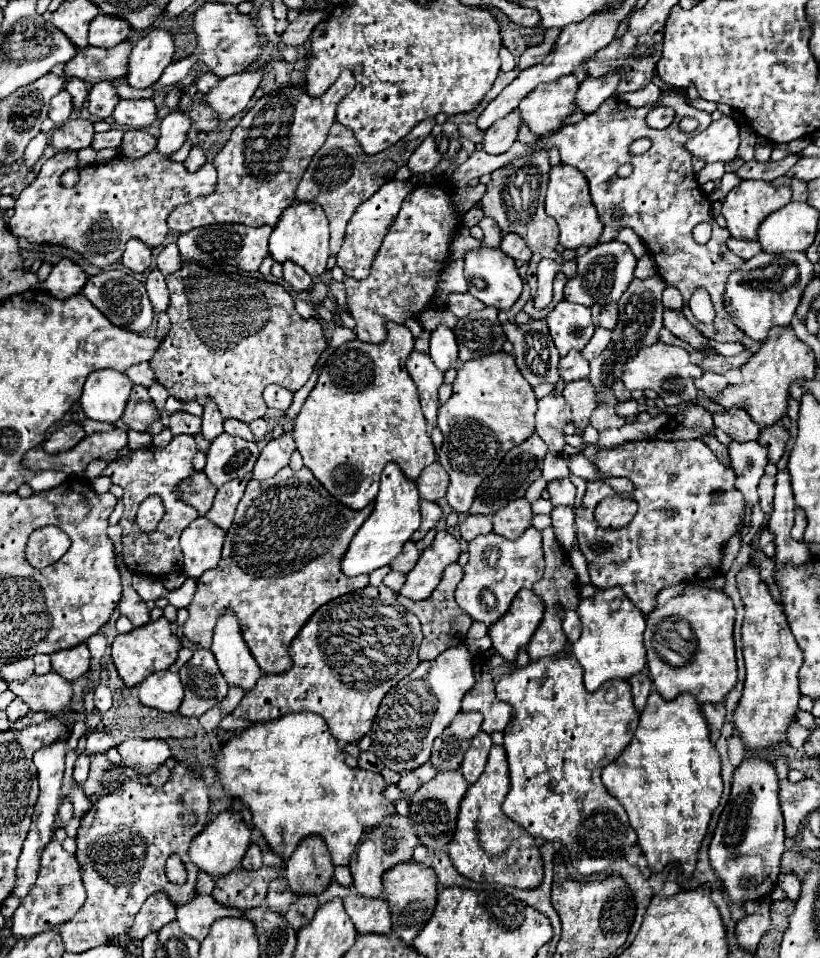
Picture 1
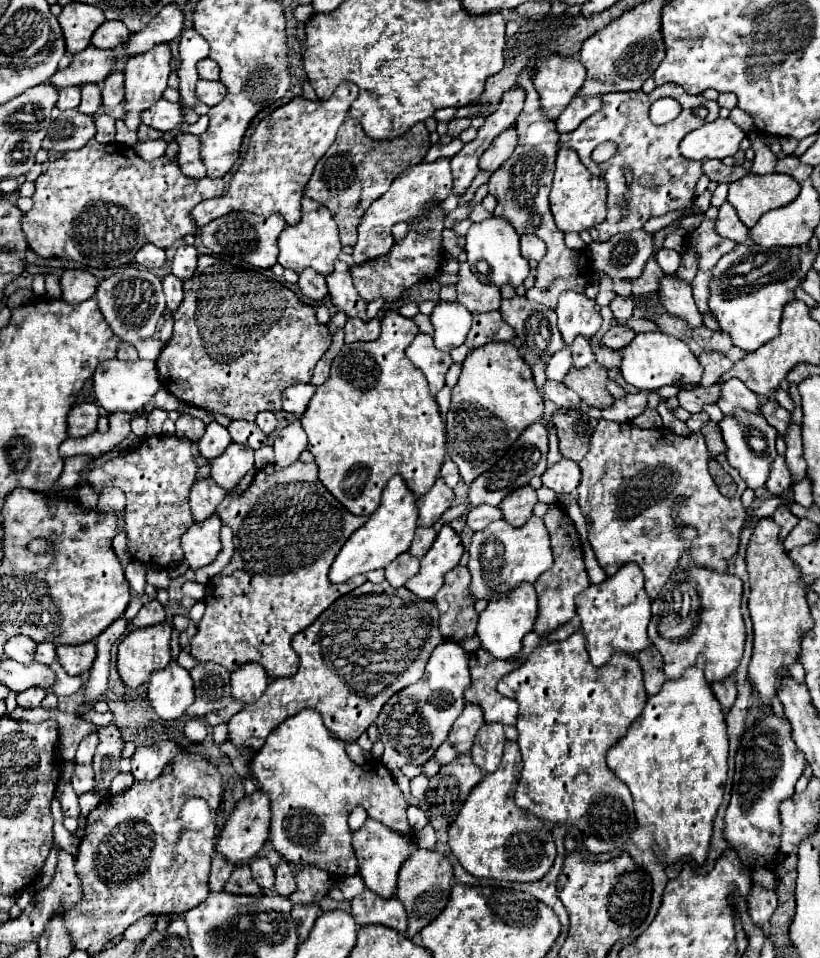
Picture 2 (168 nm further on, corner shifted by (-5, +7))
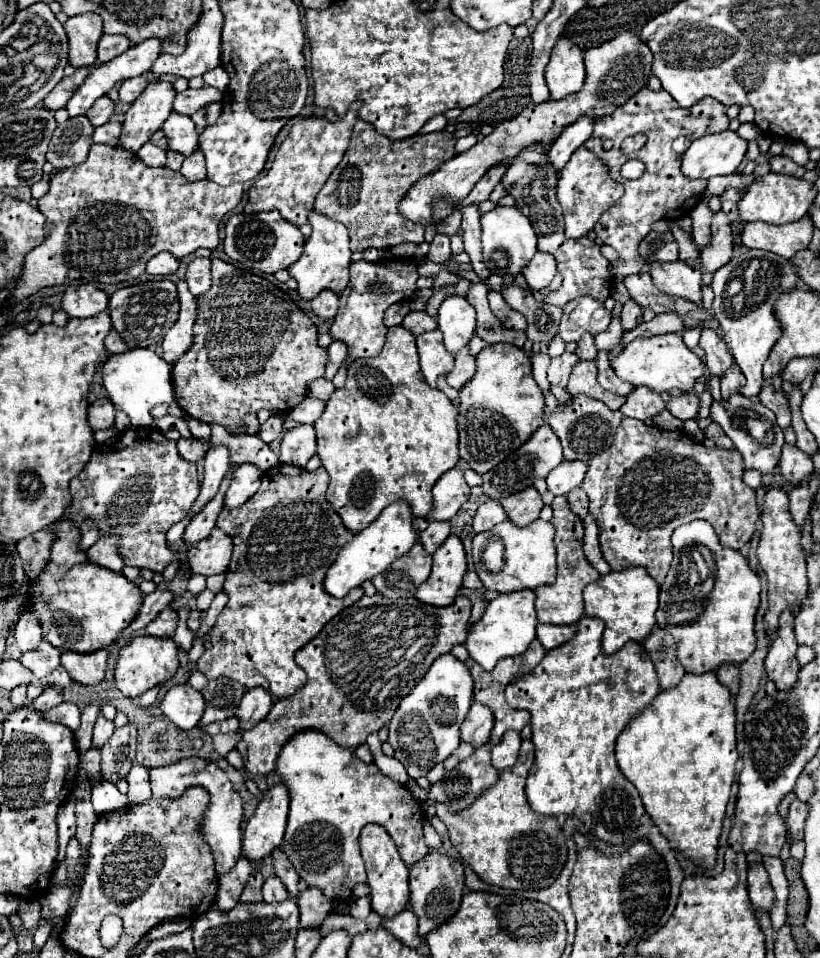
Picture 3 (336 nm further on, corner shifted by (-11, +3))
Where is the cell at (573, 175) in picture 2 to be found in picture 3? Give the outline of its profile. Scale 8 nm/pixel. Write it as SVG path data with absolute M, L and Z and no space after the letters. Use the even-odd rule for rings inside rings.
M580 146L572 154L568 164L562 168L556 188L558 188L558 202L564 212L566 238L586 236L594 228L594 224L600 220L600 216L604 212L608 212L624 194L624 186L614 182L608 174L606 166L602 162L598 162L598 158L584 146Z

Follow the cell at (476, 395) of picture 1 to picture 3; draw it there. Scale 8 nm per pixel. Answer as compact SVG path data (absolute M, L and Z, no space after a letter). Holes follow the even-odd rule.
M492 344L476 356L476 374L460 390L458 404L458 432L460 432L460 458L466 460L468 468L486 474L496 468L510 452L518 450L530 434L544 422L544 394L532 378L530 356L514 344Z

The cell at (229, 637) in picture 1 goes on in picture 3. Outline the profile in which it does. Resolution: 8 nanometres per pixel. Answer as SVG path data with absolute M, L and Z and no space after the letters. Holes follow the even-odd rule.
M254 686L254 688L246 690L242 696L242 702L238 706L238 712L236 712L236 716L240 718L240 730L250 730L262 718L266 718L272 702L274 702L272 696L266 694L266 690L262 686Z

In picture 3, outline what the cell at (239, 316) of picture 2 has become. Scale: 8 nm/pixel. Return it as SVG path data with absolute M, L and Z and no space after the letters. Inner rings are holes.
M212 260L212 286L210 286L208 292L198 296L196 302L198 302L198 314L196 314L196 322L194 322L194 342L186 350L186 354L182 354L178 358L178 362L172 366L174 396L176 396L176 402L182 406L182 410L188 416L198 418L198 420L202 420L206 424L222 424L228 432L232 432L236 428L236 424L244 424L246 432L258 432L260 424L258 424L256 414L260 410L282 410L282 412L292 410L294 406L298 406L308 396L310 382L324 376L326 362L328 362L328 350L318 344L318 328L312 324L310 316L292 298L288 298L286 292L272 286L266 278L260 278L260 276L256 276L252 272L240 272L236 266L232 266L232 264L224 262L224 260Z

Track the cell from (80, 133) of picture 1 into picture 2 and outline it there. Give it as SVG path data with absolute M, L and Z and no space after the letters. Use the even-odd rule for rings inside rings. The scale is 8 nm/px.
M66 110L56 120L50 122L42 148L60 154L70 150L80 150L86 146L90 138L94 138L94 134L96 134L96 126L92 116L86 116L78 110Z

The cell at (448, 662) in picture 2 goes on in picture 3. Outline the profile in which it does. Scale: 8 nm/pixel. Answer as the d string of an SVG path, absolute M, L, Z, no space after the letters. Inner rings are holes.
M452 654L436 658L426 678L414 686L414 690L402 698L394 718L388 724L388 742L394 748L408 776L414 780L426 776L434 764L444 762L460 744L460 724L466 718L472 702L472 676L470 670Z

